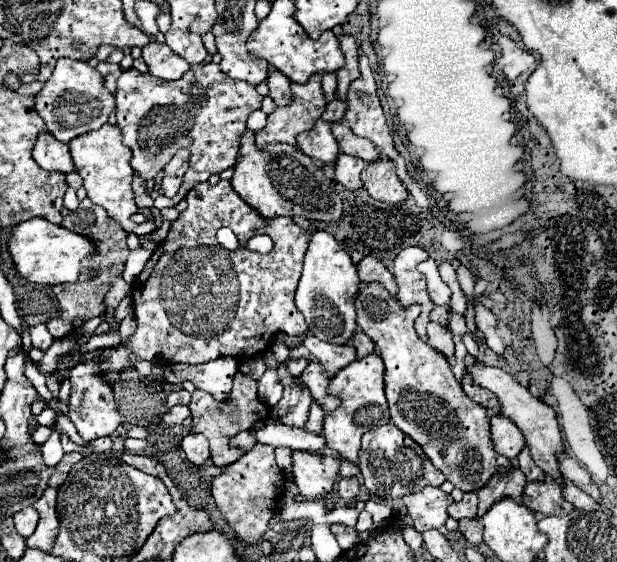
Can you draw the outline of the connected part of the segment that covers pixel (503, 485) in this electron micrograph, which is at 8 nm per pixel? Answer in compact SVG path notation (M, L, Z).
M512 468L504 474L496 474L482 490L476 492L480 498L478 518L482 518L486 514L486 508L490 508L490 504L494 504L494 500L512 498L512 500L520 502L524 486L526 486L526 478L518 468Z

